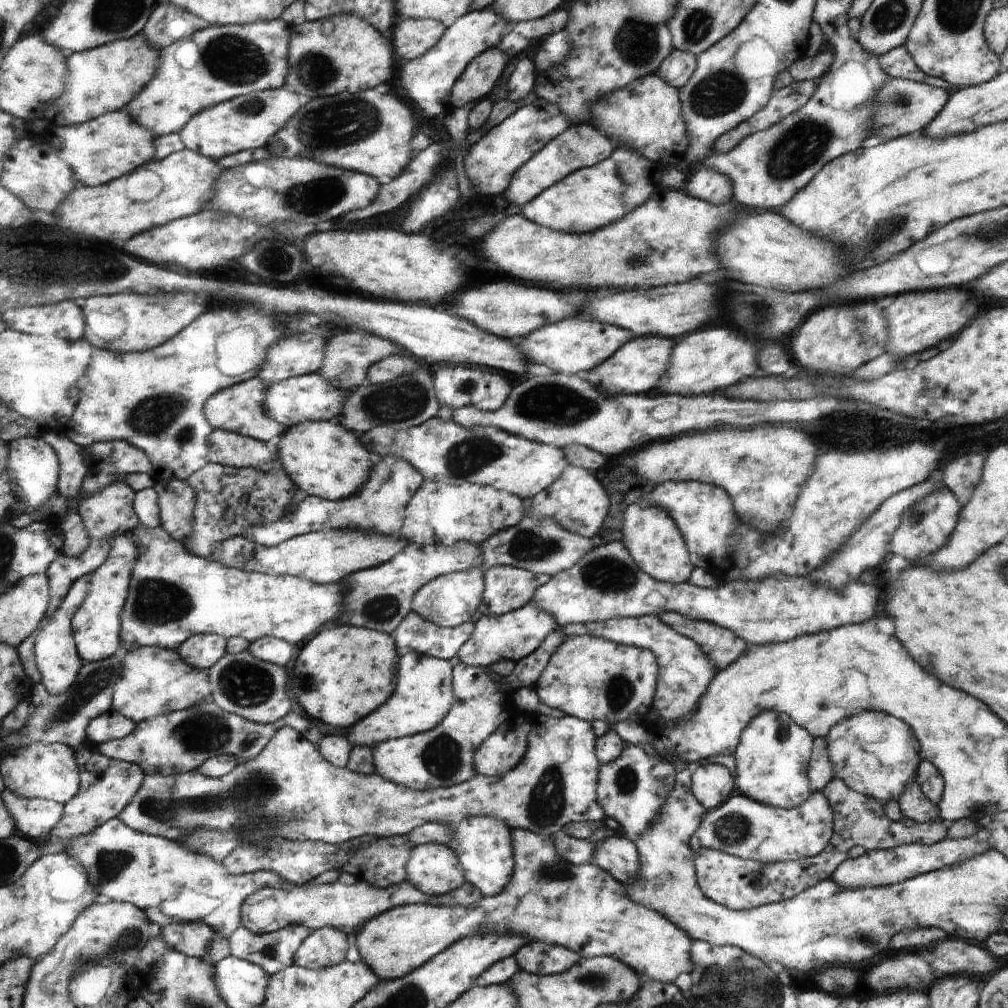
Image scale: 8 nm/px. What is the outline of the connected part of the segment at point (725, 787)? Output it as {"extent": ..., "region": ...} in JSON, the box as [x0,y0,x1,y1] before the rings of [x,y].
{"extent":[692,764,734,811],"region":[[[705,764],[692,772],[692,790],[709,811],[723,804],[734,790],[734,780],[724,765]]]}

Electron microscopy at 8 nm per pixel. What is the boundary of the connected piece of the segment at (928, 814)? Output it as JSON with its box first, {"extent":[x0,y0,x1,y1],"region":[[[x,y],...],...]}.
{"extent":[897,782,942,824],"region":[[[916,782],[907,787],[897,801],[906,822],[930,824],[942,818],[938,806],[924,796],[923,789]]]}

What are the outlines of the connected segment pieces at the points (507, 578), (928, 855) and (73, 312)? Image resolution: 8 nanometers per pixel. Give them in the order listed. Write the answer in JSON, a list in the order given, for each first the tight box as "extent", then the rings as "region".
[{"extent":[479,566,539,616],"region":[[[503,566],[490,568],[490,570],[484,570],[484,572],[486,590],[483,602],[479,607],[480,614],[482,615],[498,616],[518,610],[531,602],[539,588],[536,584],[536,573],[528,570]]]},{"extent":[832,828,991,888],"region":[[[980,828],[970,838],[946,837],[931,845],[910,843],[893,849],[865,850],[864,854],[858,858],[847,857],[834,872],[832,879],[842,888],[883,887],[898,884],[930,871],[948,868],[952,864],[960,864],[972,856],[978,856],[991,848],[990,838],[991,832]]]},{"extent":[3,301,86,340],"region":[[[74,301],[55,305],[9,308],[3,314],[8,329],[32,336],[48,336],[64,340],[82,340],[86,332],[84,307]]]}]

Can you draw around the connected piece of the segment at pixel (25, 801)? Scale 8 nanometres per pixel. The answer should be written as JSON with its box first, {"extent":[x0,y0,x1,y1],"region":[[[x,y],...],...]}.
{"extent":[1,788,66,844],"region":[[[7,788],[1,795],[15,816],[16,824],[19,824],[20,833],[41,844],[51,838],[52,831],[60,824],[60,820],[64,818],[64,812],[66,812],[65,804],[53,800],[24,798],[24,796],[18,796],[16,792],[12,792],[12,790],[8,790]]]}

